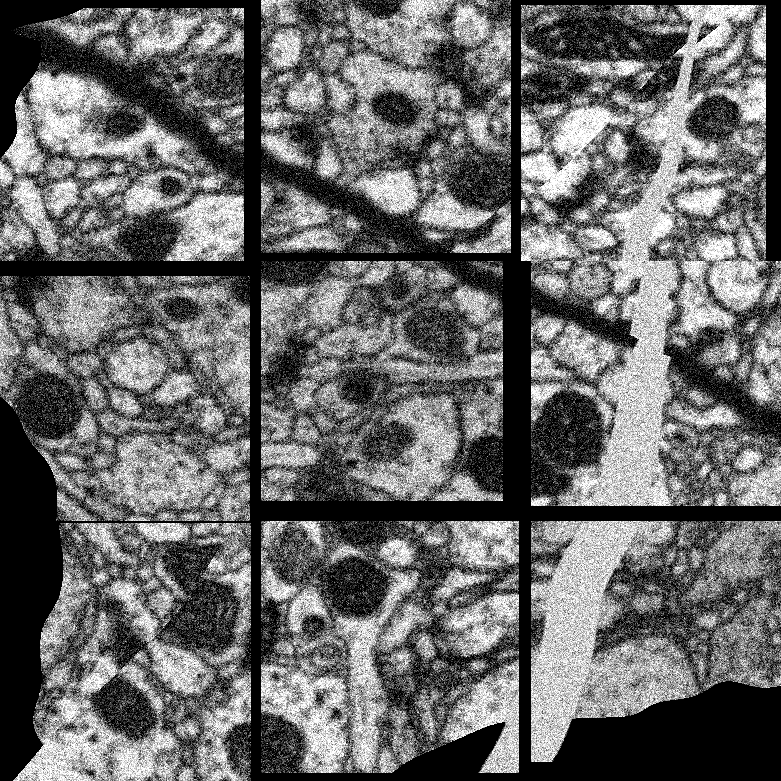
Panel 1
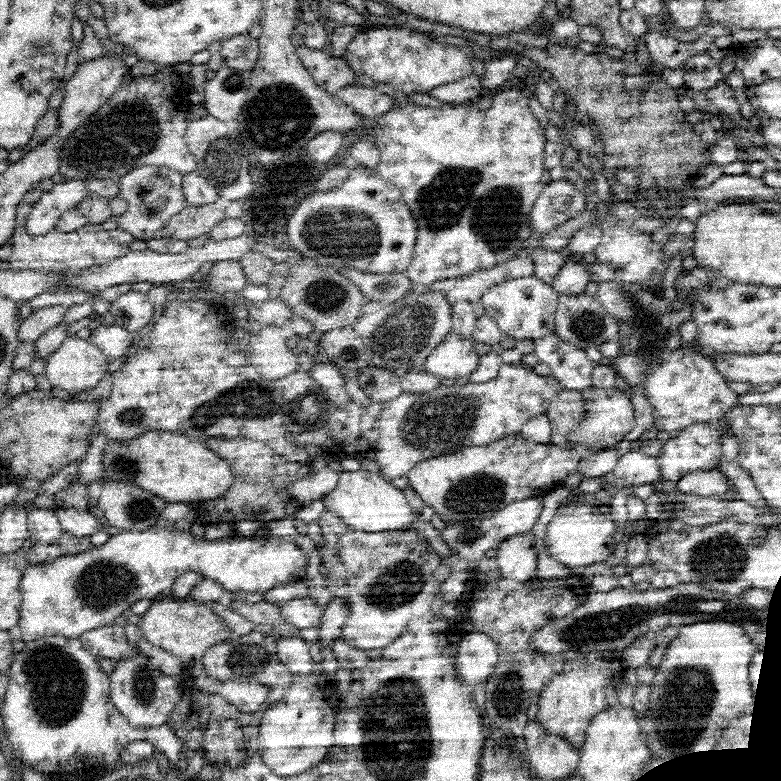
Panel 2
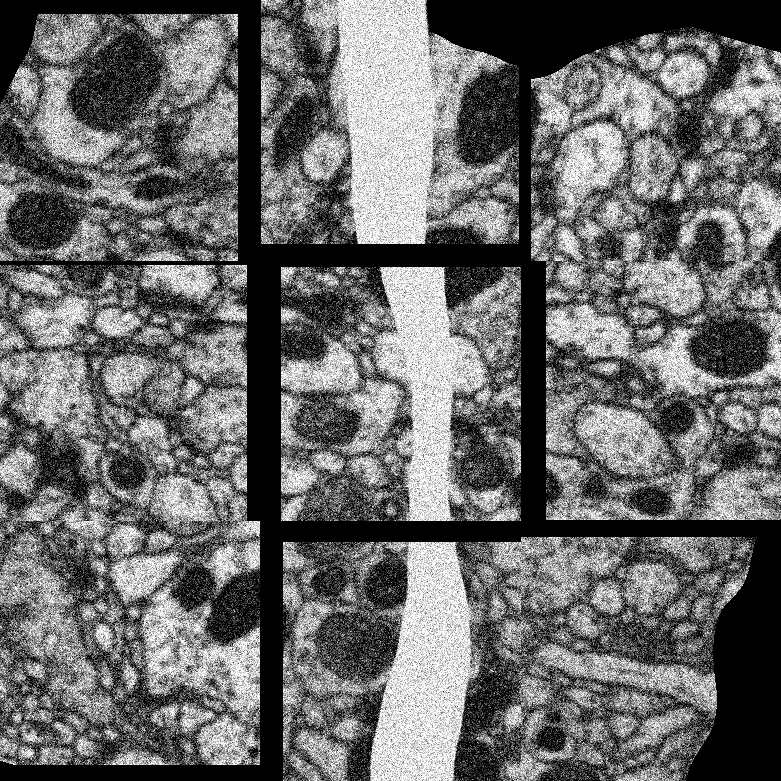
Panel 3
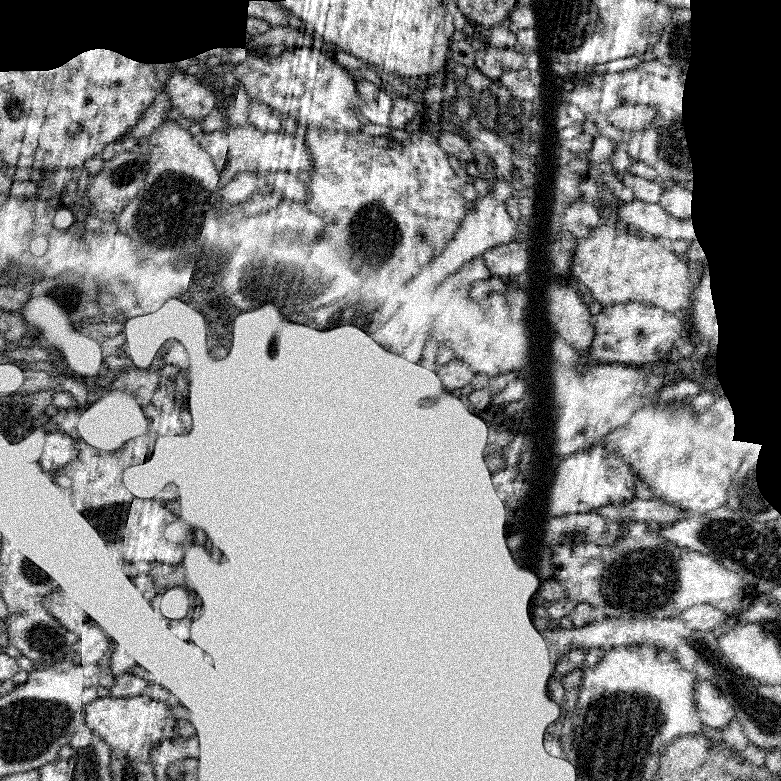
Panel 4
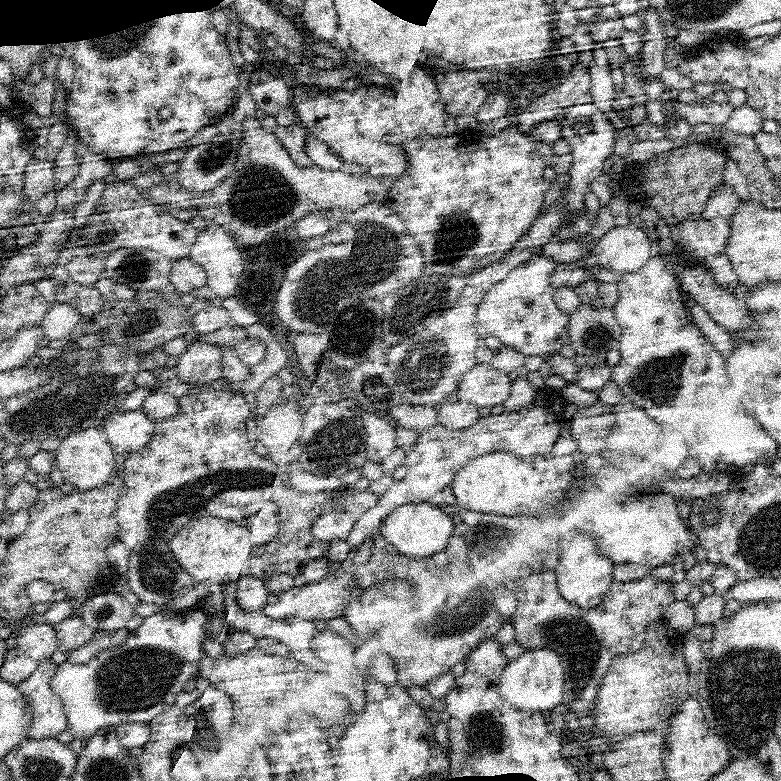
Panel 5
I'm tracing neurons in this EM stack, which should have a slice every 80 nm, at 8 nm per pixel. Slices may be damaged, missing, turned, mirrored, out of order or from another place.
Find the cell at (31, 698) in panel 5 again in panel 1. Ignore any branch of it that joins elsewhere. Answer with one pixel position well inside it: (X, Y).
(19, 144)

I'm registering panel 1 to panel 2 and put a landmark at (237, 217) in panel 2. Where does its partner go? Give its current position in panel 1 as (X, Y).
(287, 482)

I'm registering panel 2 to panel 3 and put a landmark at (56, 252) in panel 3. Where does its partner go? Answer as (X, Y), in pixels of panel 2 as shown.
(694, 534)

